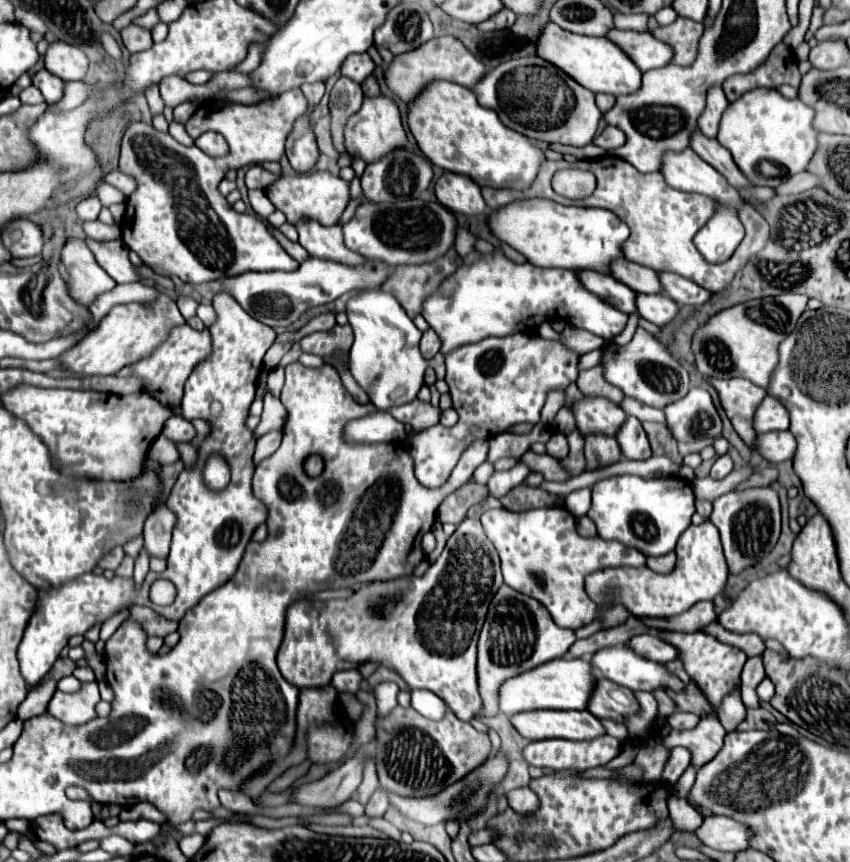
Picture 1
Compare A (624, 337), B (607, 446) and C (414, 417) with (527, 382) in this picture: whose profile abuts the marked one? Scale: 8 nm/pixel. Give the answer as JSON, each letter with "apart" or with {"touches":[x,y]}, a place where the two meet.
{"A":"apart","B":"apart","C":{"touches":[428,428]}}

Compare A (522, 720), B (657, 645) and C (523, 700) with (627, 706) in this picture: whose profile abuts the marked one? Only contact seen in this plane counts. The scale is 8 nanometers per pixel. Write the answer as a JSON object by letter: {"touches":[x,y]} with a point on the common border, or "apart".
{"A":{"touches":[593,714]},"B":"apart","C":{"touches":[592,691]}}

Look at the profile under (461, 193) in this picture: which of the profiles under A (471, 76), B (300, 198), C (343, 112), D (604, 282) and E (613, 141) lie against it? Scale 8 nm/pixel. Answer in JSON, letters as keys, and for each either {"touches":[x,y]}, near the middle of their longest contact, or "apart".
{"A":"apart","B":"apart","C":"apart","D":"apart","E":"apart"}

